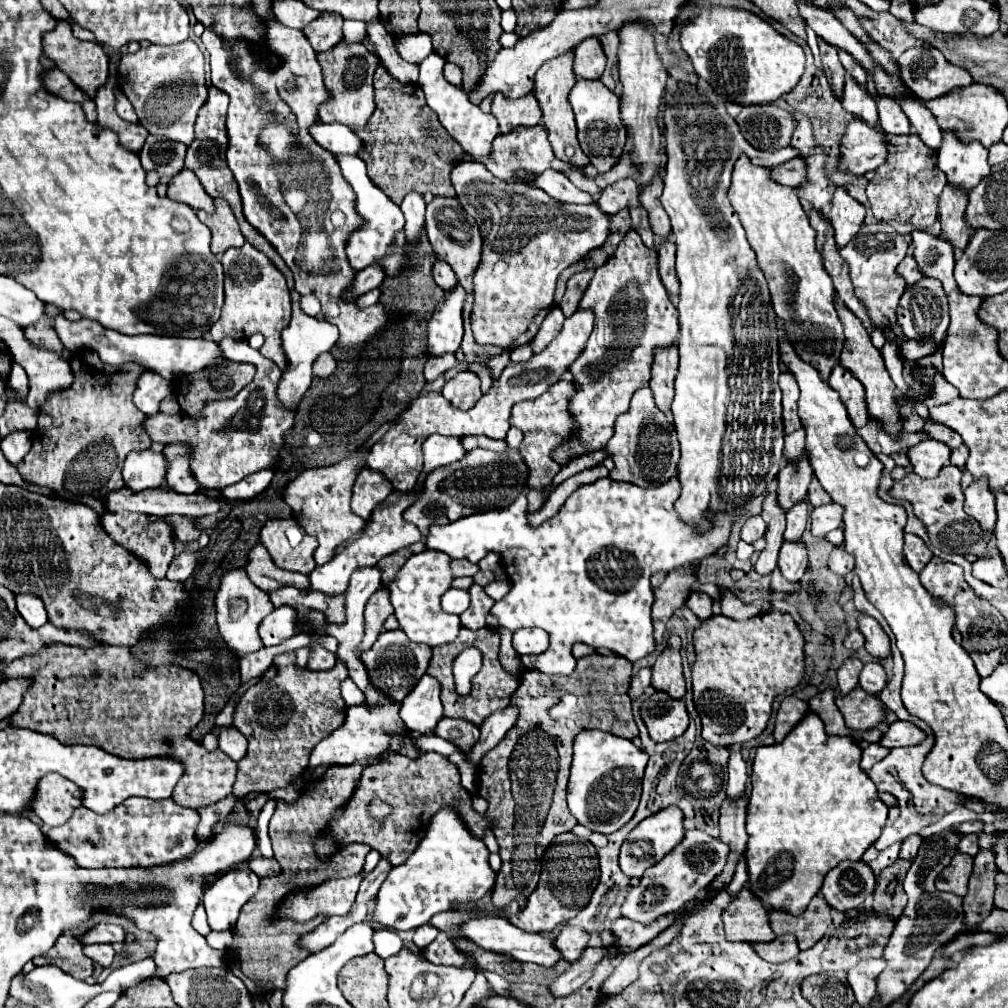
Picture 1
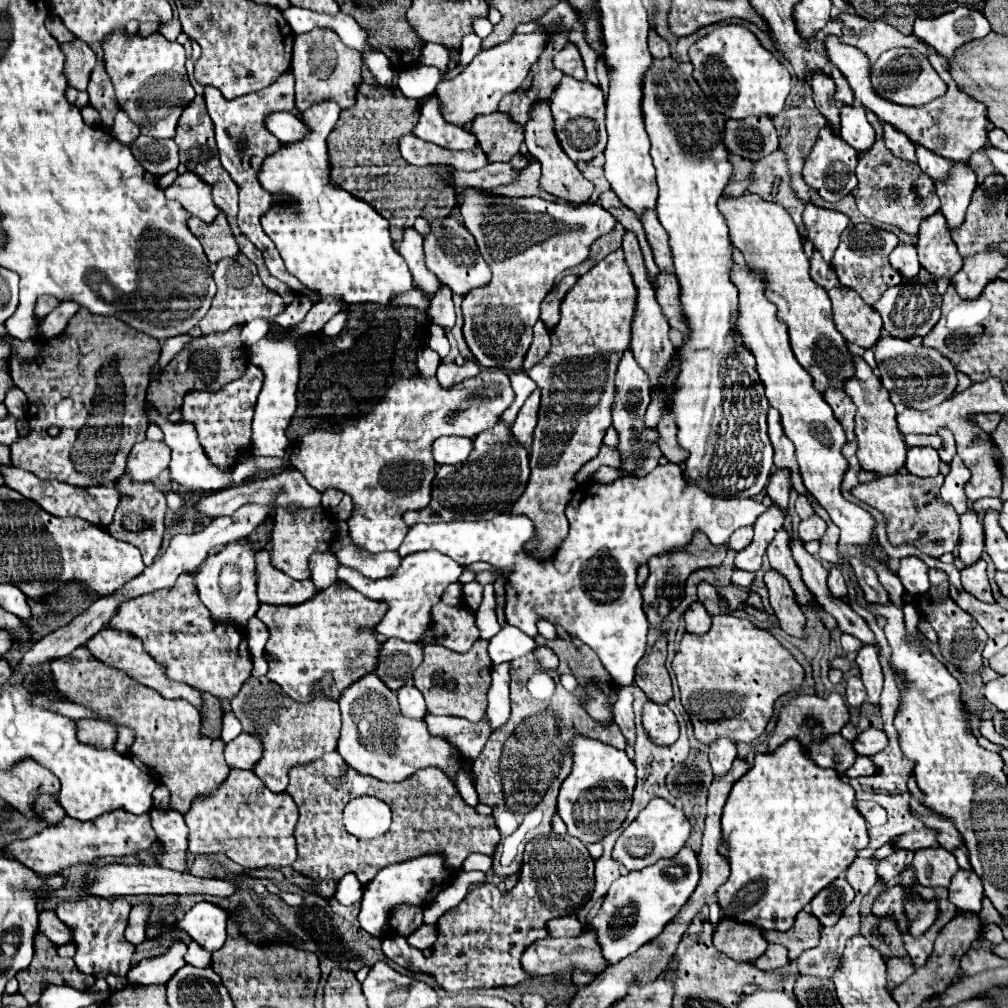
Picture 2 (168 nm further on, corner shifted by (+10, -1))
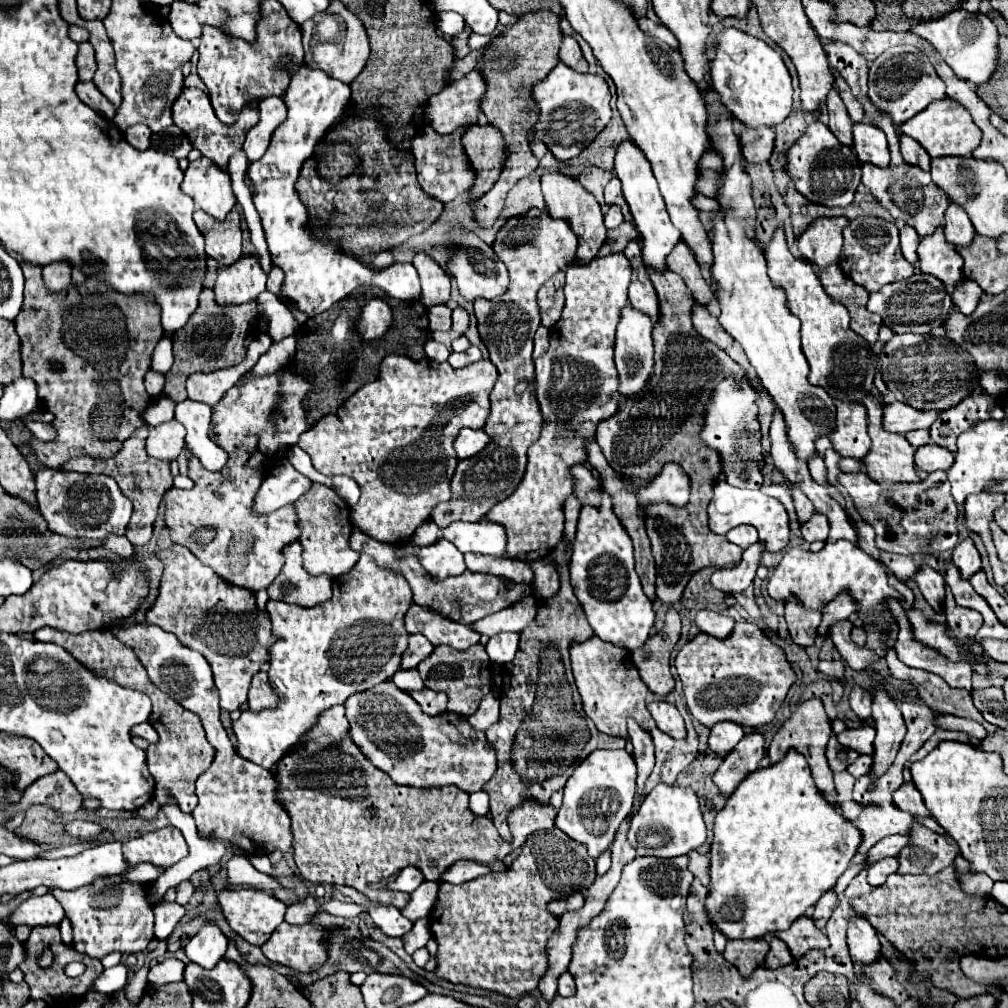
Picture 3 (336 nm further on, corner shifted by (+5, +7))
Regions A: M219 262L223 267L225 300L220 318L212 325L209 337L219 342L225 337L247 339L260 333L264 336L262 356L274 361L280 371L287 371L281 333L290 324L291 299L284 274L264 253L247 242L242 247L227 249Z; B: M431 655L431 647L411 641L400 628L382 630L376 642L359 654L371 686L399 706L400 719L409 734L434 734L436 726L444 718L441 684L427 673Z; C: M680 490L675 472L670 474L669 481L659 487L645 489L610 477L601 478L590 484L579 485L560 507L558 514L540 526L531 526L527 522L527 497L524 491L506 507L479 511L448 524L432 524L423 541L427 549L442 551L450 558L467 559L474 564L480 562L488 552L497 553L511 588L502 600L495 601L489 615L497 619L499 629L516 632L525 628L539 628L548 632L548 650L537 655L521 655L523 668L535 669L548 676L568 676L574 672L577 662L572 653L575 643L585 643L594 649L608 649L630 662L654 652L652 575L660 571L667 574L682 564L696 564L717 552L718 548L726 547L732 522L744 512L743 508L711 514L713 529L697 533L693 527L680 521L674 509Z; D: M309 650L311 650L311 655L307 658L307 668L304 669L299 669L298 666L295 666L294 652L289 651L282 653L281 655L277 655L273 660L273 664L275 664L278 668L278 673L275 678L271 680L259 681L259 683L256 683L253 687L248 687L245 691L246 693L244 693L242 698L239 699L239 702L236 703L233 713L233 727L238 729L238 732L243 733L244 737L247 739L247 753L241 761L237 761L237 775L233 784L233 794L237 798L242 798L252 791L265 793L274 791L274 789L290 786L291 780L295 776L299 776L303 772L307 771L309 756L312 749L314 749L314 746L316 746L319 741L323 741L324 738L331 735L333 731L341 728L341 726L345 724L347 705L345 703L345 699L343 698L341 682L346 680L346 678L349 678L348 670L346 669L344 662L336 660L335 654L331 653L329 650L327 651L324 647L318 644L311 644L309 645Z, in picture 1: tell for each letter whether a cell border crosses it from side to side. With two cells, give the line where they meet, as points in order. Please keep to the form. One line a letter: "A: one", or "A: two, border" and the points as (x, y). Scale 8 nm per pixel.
A: one
B: two, border (426, 671), (412, 688), (398, 705)
C: one
D: two, border (336, 660), (329, 670), (320, 671), (307, 668)

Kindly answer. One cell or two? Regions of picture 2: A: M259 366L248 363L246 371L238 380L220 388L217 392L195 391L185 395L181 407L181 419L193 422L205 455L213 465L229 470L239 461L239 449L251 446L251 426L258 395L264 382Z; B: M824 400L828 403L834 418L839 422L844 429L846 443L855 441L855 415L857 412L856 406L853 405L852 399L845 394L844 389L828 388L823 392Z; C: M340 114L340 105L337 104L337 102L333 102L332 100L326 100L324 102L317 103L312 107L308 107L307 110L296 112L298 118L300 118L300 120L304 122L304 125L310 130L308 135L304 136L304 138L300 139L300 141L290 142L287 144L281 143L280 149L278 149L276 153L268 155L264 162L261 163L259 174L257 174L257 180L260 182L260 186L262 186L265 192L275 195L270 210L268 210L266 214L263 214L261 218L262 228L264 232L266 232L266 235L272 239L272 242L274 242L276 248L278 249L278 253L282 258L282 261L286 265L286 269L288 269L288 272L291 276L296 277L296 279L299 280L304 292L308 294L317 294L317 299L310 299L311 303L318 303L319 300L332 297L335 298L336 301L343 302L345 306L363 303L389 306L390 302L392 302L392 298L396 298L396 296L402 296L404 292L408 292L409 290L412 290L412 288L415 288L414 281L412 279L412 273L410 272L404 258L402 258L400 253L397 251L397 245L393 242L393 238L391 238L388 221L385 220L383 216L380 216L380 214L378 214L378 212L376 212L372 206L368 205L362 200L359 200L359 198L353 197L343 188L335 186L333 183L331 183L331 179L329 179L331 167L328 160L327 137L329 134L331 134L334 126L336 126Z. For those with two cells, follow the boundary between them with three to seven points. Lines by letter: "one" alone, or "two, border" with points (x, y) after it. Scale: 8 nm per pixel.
A: one
B: one
C: one

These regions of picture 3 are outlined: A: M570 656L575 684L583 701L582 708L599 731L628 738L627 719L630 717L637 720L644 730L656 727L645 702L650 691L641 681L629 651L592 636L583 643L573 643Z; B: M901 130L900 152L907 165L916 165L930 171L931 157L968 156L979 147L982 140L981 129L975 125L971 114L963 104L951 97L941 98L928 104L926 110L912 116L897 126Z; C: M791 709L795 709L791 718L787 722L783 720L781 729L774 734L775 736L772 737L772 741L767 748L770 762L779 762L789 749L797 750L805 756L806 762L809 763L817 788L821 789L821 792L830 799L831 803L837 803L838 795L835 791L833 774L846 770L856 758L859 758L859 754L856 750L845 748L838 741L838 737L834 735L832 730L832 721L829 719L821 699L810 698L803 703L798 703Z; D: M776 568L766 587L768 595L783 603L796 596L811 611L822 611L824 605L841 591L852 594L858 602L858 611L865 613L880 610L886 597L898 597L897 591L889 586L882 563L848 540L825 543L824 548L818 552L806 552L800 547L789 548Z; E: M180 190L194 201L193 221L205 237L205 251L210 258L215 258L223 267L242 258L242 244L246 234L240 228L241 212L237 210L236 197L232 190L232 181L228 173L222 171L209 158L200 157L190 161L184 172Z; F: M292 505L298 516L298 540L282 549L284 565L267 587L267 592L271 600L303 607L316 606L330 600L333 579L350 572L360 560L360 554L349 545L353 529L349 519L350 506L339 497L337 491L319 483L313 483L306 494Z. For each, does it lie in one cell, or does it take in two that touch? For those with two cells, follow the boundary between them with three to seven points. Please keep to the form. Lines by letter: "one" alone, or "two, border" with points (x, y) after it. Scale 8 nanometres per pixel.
A: one
B: two, border (902, 134), (904, 133), (912, 137), (931, 156)
C: two, border (833, 734), (825, 746), (825, 757), (833, 773)
D: one
E: two, border (235, 208), (232, 208), (223, 219), (213, 217), (200, 208), (195, 209)
F: two, border (298, 540), (301, 547), (302, 565), (313, 575), (326, 574), (332, 579)

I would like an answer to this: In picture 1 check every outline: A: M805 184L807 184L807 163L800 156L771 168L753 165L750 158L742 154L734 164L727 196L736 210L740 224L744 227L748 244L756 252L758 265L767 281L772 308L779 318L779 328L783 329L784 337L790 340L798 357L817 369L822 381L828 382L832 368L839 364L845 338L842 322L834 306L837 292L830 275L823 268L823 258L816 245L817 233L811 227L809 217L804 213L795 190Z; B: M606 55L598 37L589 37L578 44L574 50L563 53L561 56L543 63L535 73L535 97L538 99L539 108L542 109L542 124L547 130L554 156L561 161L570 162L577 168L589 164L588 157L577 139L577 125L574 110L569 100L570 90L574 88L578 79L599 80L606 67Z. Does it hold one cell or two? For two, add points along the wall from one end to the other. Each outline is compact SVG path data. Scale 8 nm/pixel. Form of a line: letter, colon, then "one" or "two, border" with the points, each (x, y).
A: two, border (771, 168), (771, 175), (778, 183), (794, 188)
B: two, border (573, 50), (572, 69), (577, 79)

